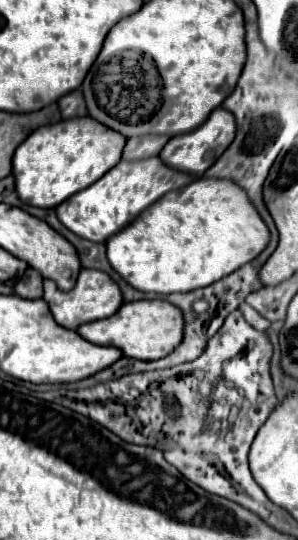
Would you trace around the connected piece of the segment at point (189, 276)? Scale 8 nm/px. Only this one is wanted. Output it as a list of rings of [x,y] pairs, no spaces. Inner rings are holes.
[[[200,177],[182,189],[166,193],[166,197],[160,197],[154,205],[150,205],[150,209],[144,209],[134,223],[122,229],[122,233],[110,237],[110,241],[106,241],[106,257],[134,289],[144,293],[170,295],[216,283],[238,267],[250,263],[260,251],[264,251],[268,241],[270,229],[240,185],[234,185],[234,181],[226,179]]]

